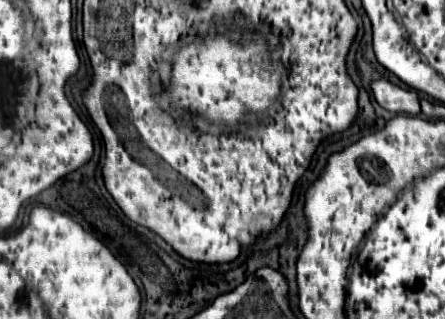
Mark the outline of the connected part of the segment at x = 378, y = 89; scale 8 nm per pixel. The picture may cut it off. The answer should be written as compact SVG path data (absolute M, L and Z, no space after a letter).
M374 79L374 81L370 81L370 89L372 89L374 99L378 101L378 105L384 107L386 111L410 113L410 115L418 115L420 113L418 93L416 91L402 89L402 87L394 85L388 79Z

